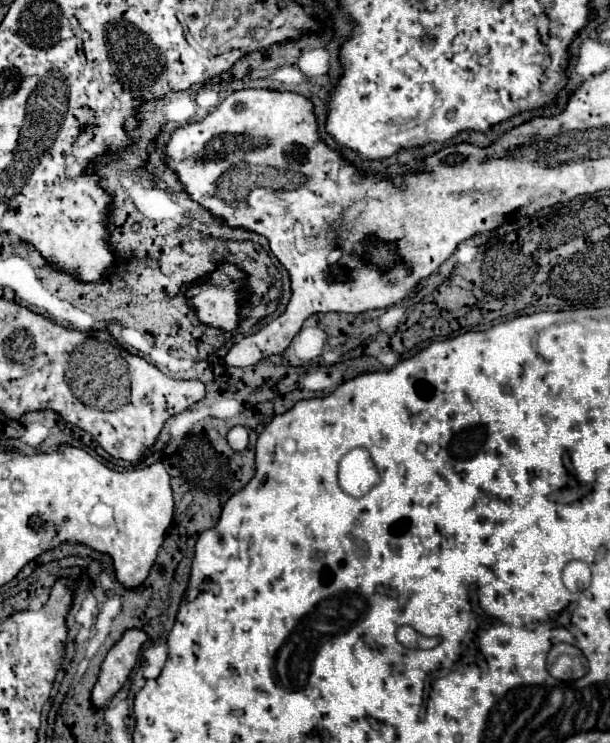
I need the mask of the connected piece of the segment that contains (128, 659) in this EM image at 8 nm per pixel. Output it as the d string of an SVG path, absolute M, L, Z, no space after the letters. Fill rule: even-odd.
M128 628L122 638L110 648L110 652L106 654L102 666L100 666L100 674L98 674L98 682L92 688L92 706L94 708L104 708L106 702L124 686L124 682L128 680L138 652L142 648L142 644L146 642L146 632L138 630L138 628Z

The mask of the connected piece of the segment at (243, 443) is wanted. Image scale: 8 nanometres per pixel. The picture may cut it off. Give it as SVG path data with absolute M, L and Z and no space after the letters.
M234 426L228 432L226 438L228 438L230 448L234 448L234 450L244 450L248 446L248 434L246 434L246 428L244 426Z

